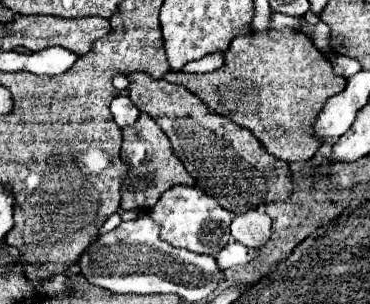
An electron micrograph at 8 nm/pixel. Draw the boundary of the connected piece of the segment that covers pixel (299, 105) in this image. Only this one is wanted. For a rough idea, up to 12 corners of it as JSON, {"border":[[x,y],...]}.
{"border":[[305,33],[235,37],[211,73],[167,71],[283,161],[307,161],[347,79]]}

